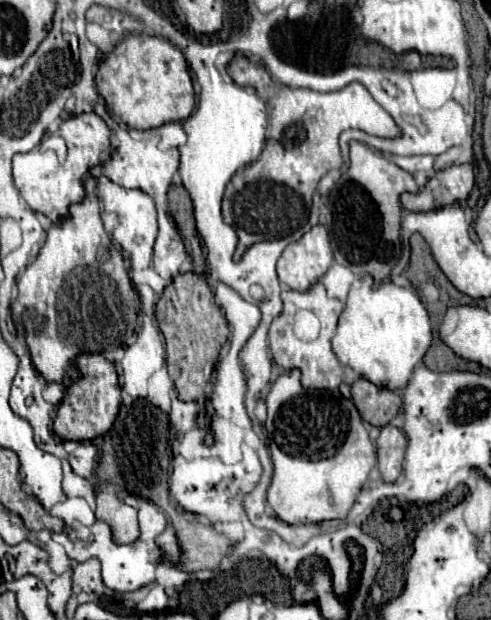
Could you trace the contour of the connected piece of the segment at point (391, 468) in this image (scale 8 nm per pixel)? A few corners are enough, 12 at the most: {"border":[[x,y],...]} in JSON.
{"border":[[384,425],[376,439],[378,469],[392,483],[402,473],[406,435]]}

